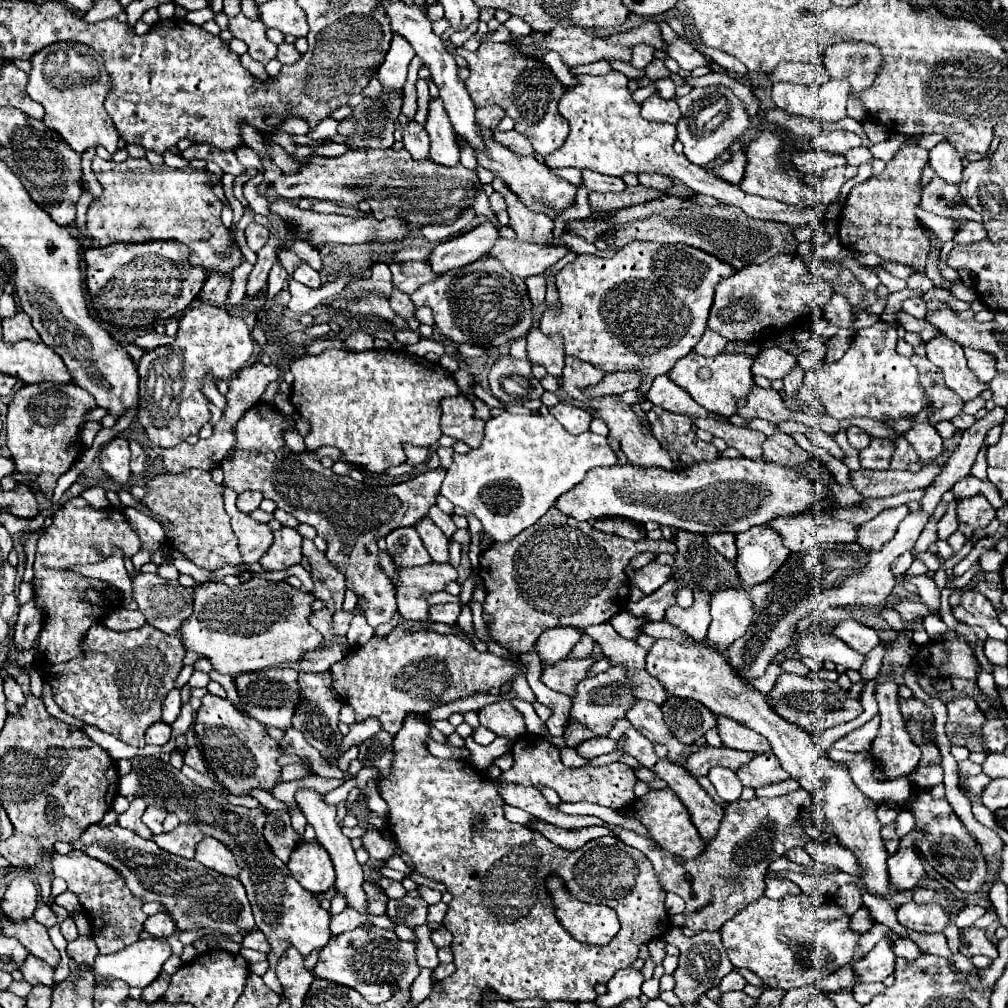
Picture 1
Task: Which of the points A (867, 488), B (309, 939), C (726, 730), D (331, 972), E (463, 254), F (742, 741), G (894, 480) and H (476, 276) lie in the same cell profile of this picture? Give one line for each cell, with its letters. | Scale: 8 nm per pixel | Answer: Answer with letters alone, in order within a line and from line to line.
A G
B
C F
D
E
H

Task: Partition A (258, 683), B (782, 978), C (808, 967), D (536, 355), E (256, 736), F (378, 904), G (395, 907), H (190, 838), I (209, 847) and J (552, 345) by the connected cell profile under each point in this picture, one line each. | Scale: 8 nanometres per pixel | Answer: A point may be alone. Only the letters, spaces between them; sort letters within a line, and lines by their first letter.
A
B C
D J
E
F
G
H
I

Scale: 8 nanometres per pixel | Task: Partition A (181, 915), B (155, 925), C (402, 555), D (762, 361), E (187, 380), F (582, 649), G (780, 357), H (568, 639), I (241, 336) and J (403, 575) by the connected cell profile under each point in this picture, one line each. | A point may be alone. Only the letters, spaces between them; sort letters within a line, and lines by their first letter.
A
B
C
D G
E I
F
H
J

